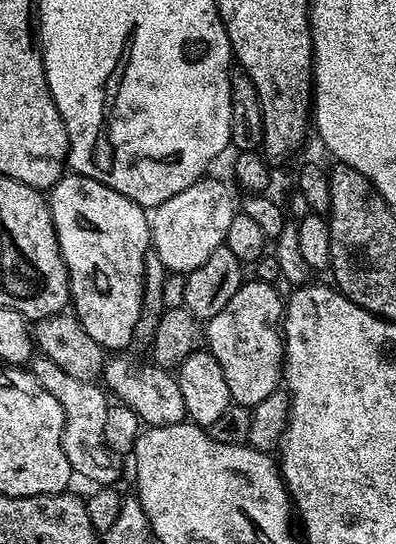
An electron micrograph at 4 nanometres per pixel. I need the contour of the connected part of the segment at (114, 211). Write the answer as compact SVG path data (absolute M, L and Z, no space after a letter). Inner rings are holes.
M74 172L53 184L47 200L55 235L59 239L59 251L67 267L71 309L77 322L105 350L125 351L129 344L134 344L133 332L139 319L141 297L145 293L145 259L151 249L151 221L146 210L119 195L119 191Z

